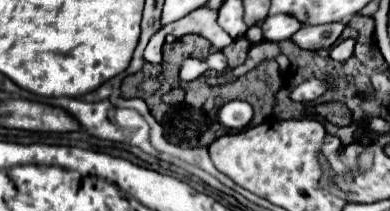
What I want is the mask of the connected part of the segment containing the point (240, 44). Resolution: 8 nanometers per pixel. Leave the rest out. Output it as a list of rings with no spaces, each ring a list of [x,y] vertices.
[[[237,38],[231,46],[227,46],[227,48],[223,50],[223,54],[227,56],[229,66],[233,66],[233,56],[247,56],[249,46],[251,46],[251,42],[249,42],[247,38]]]

